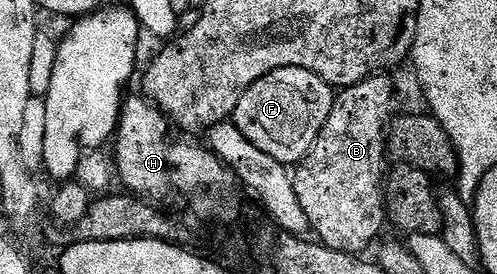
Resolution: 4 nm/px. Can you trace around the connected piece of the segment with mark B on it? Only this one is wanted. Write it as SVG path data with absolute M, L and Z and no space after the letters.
M386 74L369 76L367 80L341 89L335 95L328 122L324 122L324 130L320 130L312 150L302 163L293 169L296 198L300 198L304 214L308 214L310 232L332 250L351 254L365 253L362 251L381 234L382 227L387 227L384 185L388 179L386 160L388 161L388 125L392 119L390 107L394 104L394 84L390 78Z

